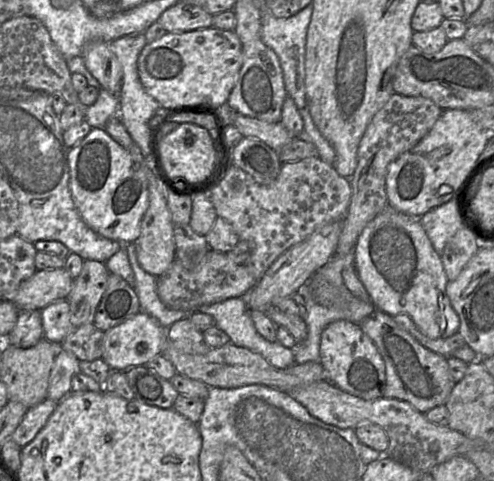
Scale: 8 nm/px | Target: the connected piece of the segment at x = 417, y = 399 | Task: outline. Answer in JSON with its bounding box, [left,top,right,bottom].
[359,308,455,414]

